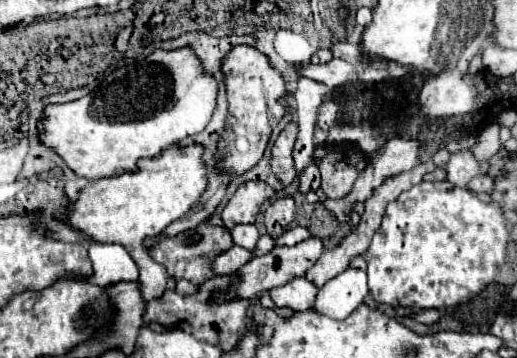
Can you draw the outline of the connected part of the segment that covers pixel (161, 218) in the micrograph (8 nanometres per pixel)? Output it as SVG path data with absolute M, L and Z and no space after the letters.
M202 146L168 148L168 152L162 152L154 158L144 158L136 166L138 166L138 172L134 172L134 174L122 174L116 178L98 178L98 180L88 182L78 192L78 198L72 204L72 212L68 214L68 218L64 222L70 228L88 236L92 242L122 244L128 250L128 254L134 258L134 262L140 270L138 282L140 282L142 298L146 302L150 302L154 298L160 298L160 294L164 294L164 290L166 290L166 268L148 256L148 246L154 242L154 238L158 238L158 234L164 232L164 228L170 222L182 218L198 202L200 194L206 188L206 170L202 164Z

